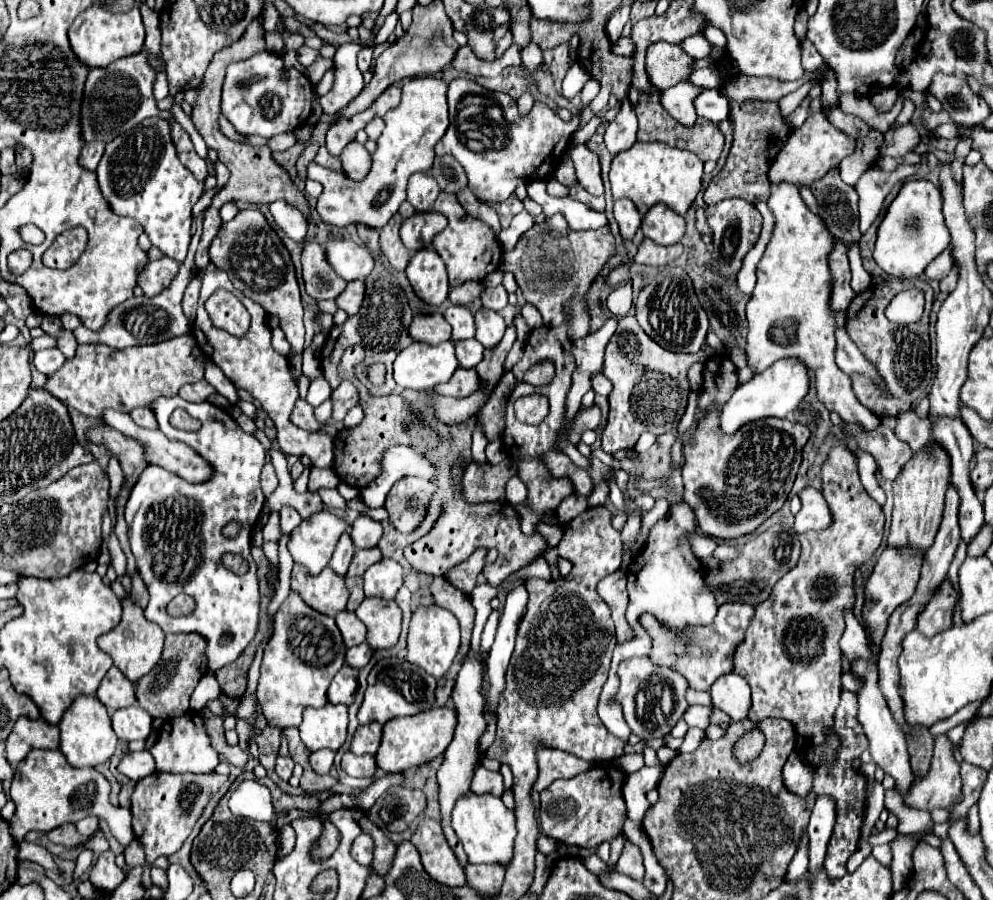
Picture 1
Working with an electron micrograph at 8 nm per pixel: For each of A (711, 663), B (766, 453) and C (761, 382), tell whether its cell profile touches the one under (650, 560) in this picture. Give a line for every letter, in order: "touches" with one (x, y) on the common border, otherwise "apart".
A: touches (667, 626)
B: touches (693, 513)
C: apart

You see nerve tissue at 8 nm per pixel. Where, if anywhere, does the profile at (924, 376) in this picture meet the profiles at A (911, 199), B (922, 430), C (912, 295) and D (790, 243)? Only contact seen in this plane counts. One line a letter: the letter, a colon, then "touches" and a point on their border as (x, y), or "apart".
A: touches (904, 279)
B: touches (903, 410)
C: touches (891, 300)
D: touches (861, 401)

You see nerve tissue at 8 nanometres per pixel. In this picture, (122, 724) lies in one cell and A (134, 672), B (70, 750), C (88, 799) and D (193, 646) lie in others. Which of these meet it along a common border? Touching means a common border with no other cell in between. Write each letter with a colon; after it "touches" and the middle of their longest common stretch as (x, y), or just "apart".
A: apart
B: touches (111, 725)
C: apart
D: touches (145, 710)

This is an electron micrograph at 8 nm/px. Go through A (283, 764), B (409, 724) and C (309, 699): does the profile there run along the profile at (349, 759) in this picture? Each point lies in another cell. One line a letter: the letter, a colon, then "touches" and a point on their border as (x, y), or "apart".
A: apart
B: touches (376, 763)
C: apart

